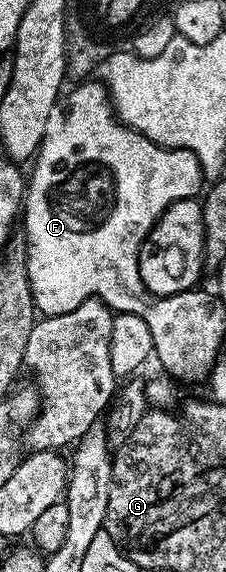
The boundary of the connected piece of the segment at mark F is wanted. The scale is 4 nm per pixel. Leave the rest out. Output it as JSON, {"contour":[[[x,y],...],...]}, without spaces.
{"contour":[[[80,82],[72,86],[72,89],[70,88],[56,101],[54,110],[50,110],[50,118],[46,122],[46,134],[31,161],[32,172],[30,168],[26,176],[22,209],[22,224],[24,222],[22,235],[28,241],[28,285],[32,287],[32,303],[36,305],[37,313],[44,316],[57,316],[58,314],[66,314],[82,302],[95,298],[103,300],[113,313],[132,312],[136,316],[147,317],[149,315],[150,293],[140,277],[140,247],[143,246],[149,230],[160,221],[160,215],[170,205],[179,200],[193,199],[201,191],[200,184],[205,183],[204,170],[192,152],[162,148],[152,140],[145,138],[141,132],[135,132],[134,129],[120,123],[116,119],[116,109],[112,107],[112,101],[105,85],[99,82]]]}

